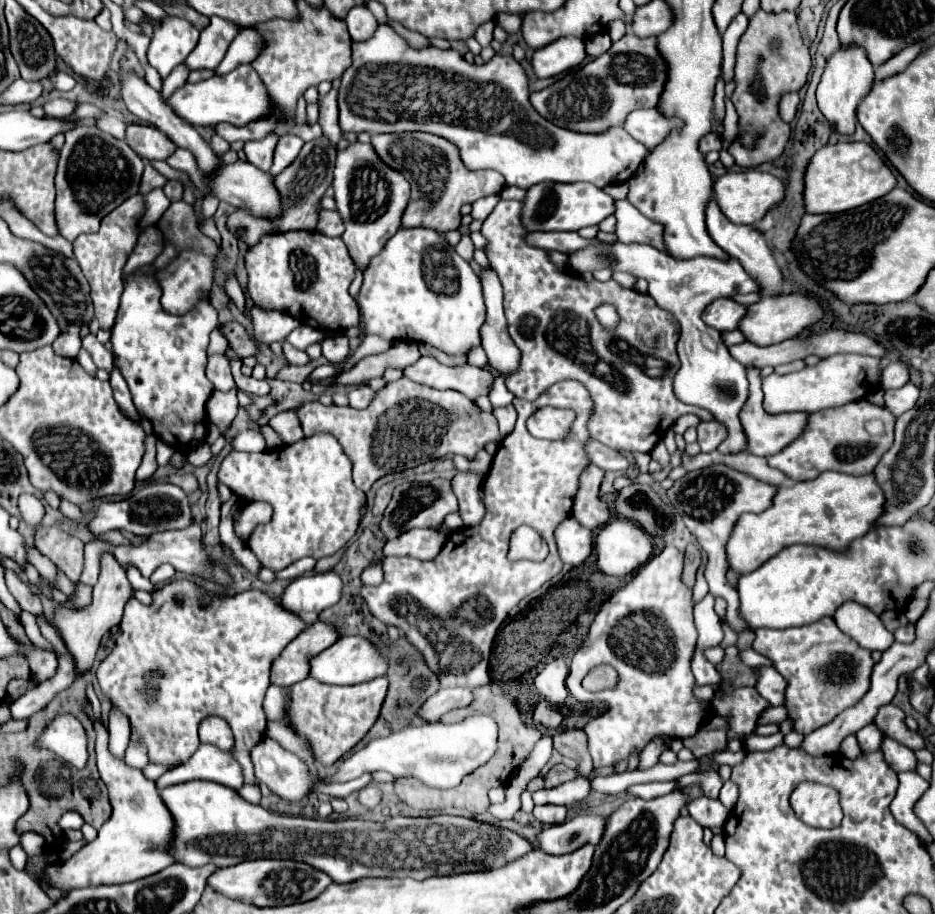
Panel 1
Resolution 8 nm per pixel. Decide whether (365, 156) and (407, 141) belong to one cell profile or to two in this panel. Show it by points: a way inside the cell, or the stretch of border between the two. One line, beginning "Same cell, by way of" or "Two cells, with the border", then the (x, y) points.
Two cells, with the border (370, 143), (374, 147), (374, 152), (376, 152), (378, 158), (381, 158), (386, 166), (400, 172), (410, 183), (410, 199), (402, 214), (401, 227)

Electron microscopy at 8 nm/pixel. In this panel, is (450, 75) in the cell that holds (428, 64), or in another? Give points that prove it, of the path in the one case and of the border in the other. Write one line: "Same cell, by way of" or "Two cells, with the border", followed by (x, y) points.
Same cell, by way of (441, 64)

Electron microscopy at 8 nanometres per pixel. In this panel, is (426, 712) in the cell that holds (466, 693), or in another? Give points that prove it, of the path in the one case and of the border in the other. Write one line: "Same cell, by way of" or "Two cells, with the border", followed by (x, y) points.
Same cell, by way of (449, 702)

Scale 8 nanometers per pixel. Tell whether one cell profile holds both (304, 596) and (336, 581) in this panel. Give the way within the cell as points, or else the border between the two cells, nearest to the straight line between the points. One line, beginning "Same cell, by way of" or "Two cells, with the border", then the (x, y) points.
Same cell, by way of (319, 583)

